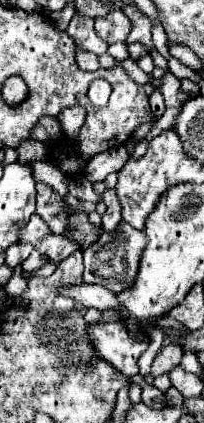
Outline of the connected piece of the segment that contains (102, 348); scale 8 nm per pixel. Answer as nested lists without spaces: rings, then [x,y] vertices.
[[[115,311],[103,313],[103,321],[89,325],[89,337],[101,359],[109,361],[115,369],[125,371],[129,377],[139,373],[137,359],[147,349],[147,341],[133,341]]]

